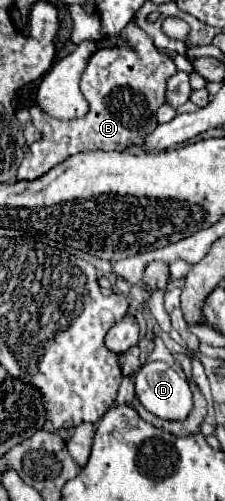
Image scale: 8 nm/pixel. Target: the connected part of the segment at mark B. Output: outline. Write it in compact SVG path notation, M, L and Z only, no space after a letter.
M130 23L122 37L128 39L128 47L108 47L98 49L82 77L80 91L88 101L88 113L78 119L60 121L52 119L38 105L30 109L34 127L42 133L42 141L36 141L28 147L26 157L18 169L16 181L34 181L46 175L52 167L64 163L74 153L90 153L90 151L122 151L128 145L138 145L146 133L156 129L156 109L164 103L166 81L176 73L176 65L172 57L158 51L152 45L152 39Z

